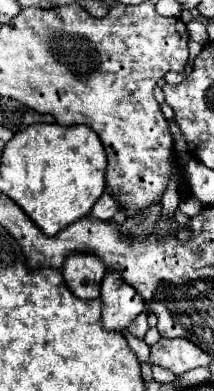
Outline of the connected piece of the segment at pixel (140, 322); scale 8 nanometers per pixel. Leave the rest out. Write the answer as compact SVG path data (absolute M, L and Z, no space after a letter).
M140 314L130 326L128 326L128 330L130 330L130 334L132 336L136 336L136 338L144 338L144 334L146 334L146 330L148 330L148 324L146 324L146 314Z

